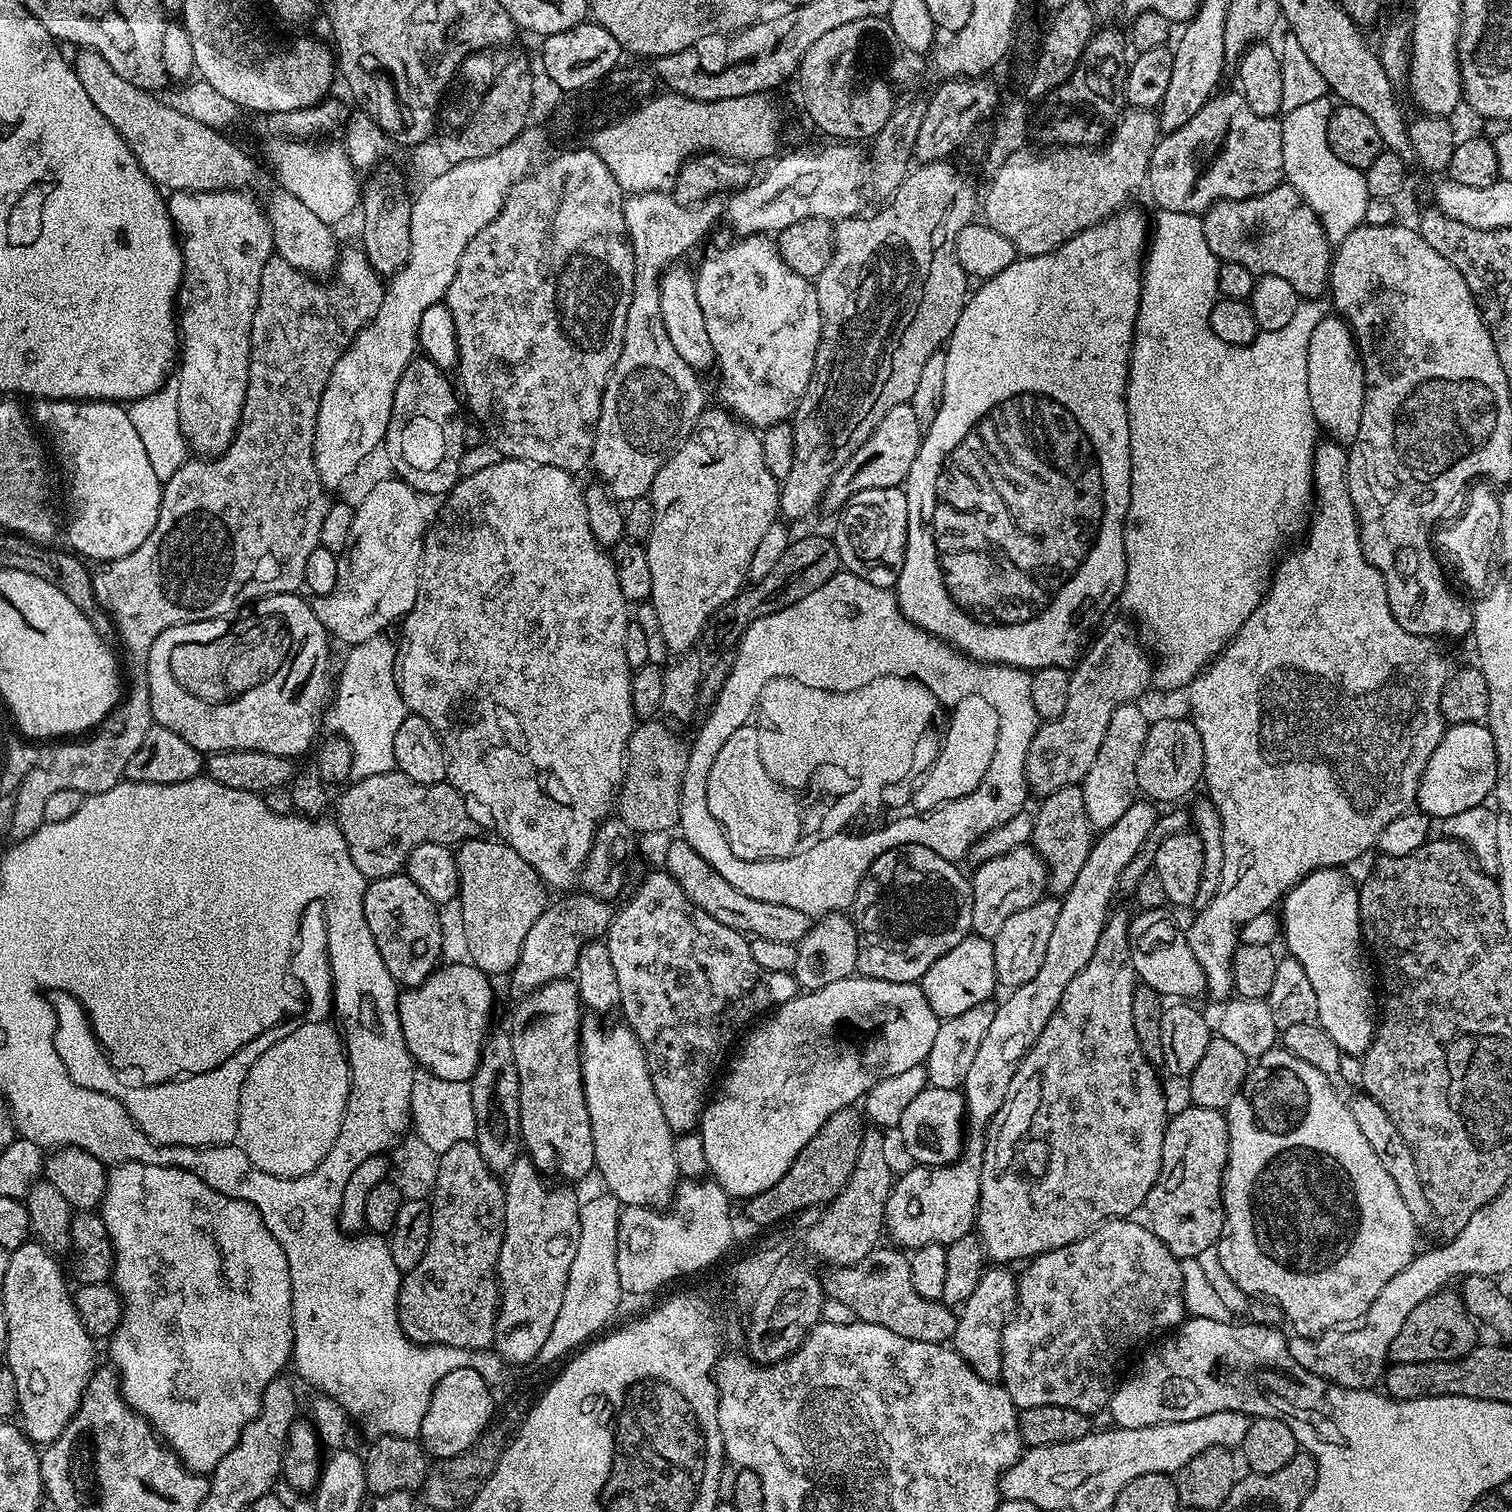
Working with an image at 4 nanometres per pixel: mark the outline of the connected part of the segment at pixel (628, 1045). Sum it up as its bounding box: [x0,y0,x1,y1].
[580,1018,678,1209]

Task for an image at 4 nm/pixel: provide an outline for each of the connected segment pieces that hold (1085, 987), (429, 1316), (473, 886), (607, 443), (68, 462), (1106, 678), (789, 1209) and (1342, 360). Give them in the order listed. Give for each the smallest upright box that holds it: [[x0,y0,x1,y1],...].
[[975,907,1170,1266],[398,1140,506,1348],[454,838,550,978],[590,192,718,502],[30,399,162,562],[1024,619,1153,797],[745,1107,865,1224],[1306,314,1364,446]]

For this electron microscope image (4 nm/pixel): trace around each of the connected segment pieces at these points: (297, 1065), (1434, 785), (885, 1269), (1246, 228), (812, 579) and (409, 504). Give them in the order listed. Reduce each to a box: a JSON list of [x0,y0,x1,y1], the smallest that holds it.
[[235,1022,351,1180],[1416,723,1496,822],[822,1246,957,1344],[1202,182,1333,298],[702,536,841,649],[311,478,426,646]]

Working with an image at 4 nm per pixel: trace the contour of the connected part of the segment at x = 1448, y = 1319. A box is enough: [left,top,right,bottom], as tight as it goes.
[1388,1290,1478,1364]

